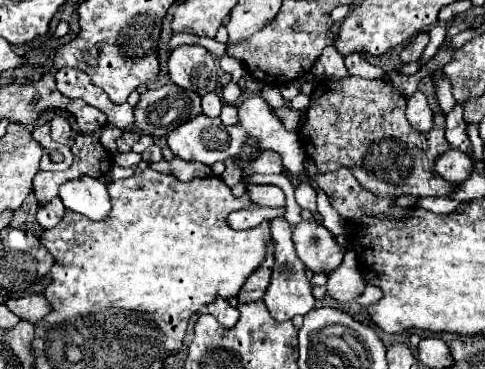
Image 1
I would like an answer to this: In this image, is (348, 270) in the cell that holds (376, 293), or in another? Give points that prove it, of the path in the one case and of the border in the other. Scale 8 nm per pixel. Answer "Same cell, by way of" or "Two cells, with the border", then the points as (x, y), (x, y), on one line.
Two cells, with the border (355, 302), (362, 295), (362, 292), (364, 292), (367, 282)

